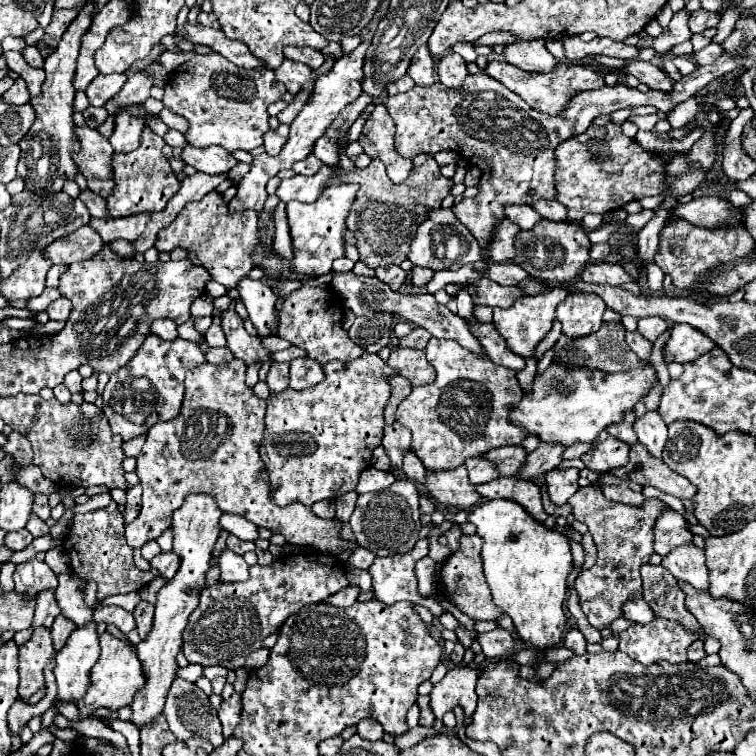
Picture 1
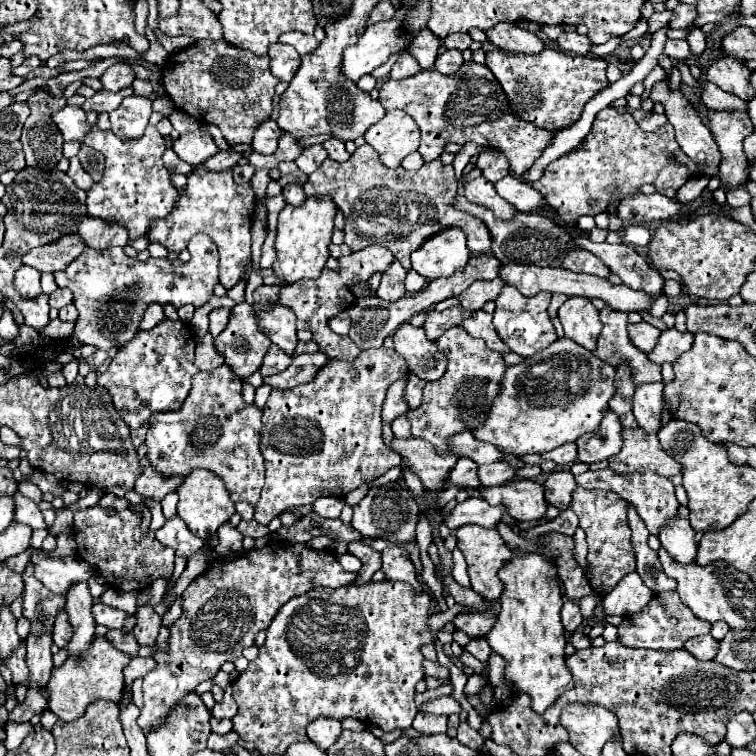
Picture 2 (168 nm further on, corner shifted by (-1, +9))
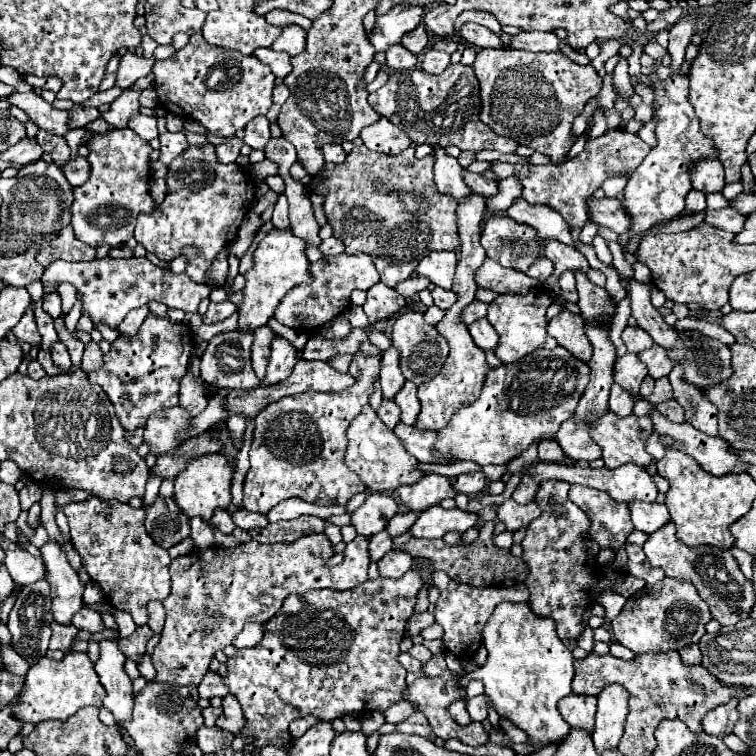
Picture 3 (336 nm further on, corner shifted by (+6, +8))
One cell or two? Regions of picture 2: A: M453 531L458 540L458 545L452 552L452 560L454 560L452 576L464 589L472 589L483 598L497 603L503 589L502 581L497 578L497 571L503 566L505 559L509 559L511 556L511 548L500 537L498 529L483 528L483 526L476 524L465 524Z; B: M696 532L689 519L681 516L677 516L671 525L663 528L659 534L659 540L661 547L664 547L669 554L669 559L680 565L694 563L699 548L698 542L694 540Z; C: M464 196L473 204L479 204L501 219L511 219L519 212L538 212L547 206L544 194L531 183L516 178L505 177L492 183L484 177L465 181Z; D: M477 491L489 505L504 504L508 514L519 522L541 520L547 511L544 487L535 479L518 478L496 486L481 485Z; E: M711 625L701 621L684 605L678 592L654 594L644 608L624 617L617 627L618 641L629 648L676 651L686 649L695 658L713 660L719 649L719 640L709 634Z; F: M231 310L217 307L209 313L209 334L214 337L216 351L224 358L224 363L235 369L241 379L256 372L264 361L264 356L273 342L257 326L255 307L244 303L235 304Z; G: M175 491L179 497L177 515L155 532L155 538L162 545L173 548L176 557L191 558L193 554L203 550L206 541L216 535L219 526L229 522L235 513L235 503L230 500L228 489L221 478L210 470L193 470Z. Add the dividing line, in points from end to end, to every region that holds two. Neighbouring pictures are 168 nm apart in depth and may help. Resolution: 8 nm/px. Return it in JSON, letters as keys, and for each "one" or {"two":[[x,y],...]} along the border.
{"A":{"two":[[457,545],[467,566],[466,571],[471,588]]},"B":"one","C":{"two":[[494,183],[495,190],[517,210]]},"D":"one","E":{"two":[[708,633],[691,637],[684,644],[684,647]]},"F":{"two":[[231,310],[228,314],[227,323],[215,338]]},"G":{"two":[[177,515],[190,530],[204,543]]}}

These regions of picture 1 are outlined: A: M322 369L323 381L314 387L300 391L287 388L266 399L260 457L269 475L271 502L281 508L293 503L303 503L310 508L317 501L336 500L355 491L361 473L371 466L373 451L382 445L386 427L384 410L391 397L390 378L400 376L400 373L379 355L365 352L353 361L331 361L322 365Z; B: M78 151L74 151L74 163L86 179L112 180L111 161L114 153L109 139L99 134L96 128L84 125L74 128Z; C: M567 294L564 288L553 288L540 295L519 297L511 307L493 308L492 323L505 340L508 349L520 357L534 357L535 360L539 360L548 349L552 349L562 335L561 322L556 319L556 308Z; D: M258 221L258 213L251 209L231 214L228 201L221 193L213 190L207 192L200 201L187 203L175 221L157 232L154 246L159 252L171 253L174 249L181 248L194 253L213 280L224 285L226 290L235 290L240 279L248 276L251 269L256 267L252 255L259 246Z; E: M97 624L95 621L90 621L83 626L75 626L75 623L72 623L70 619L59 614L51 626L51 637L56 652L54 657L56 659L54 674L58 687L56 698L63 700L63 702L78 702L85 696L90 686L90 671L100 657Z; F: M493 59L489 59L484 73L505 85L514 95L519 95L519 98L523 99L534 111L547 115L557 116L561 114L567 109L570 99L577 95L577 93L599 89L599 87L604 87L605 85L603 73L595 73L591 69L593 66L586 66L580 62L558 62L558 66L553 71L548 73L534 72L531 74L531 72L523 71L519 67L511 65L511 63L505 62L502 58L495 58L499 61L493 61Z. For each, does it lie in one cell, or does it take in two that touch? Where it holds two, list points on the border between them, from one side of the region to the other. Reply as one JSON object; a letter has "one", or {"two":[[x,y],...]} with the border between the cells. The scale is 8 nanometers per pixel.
{"A":"one","B":"one","C":{"two":[[555,318],[549,330],[535,348],[534,356]]},"D":"one","E":{"two":[[76,626],[66,640],[56,652]]},"F":"one"}

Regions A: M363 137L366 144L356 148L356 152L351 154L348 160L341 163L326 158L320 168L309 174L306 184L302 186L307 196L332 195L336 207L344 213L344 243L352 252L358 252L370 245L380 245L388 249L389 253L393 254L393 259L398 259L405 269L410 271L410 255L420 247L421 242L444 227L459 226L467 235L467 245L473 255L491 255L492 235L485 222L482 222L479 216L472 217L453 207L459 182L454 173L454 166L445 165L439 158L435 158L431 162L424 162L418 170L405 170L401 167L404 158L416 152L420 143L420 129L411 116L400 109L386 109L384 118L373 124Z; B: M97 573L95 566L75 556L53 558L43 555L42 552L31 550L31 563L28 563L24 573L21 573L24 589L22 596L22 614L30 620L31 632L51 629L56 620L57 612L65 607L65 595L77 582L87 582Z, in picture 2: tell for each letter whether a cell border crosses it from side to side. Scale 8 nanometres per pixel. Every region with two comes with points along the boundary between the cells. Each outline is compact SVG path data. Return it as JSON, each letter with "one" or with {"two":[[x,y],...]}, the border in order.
{"A":{"two":[[366,143],[375,150],[388,167],[392,169],[401,167]]},"B":{"two":[[32,563],[35,576],[53,592],[64,595]]}}

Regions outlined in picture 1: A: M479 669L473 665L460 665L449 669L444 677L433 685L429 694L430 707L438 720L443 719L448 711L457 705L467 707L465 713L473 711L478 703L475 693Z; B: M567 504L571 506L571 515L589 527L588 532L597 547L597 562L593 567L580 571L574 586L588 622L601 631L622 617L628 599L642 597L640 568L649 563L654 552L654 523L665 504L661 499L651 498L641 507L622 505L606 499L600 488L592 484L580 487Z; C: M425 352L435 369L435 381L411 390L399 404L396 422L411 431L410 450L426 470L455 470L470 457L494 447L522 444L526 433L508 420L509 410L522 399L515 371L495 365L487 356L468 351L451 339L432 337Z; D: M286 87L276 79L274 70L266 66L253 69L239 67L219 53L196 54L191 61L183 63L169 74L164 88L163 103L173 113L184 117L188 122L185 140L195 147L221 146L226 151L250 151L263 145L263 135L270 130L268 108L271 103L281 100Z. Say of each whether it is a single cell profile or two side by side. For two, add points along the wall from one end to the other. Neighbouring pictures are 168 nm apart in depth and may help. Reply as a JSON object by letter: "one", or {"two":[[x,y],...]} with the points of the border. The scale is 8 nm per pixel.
{"A":"one","B":"one","C":"one","D":"one"}

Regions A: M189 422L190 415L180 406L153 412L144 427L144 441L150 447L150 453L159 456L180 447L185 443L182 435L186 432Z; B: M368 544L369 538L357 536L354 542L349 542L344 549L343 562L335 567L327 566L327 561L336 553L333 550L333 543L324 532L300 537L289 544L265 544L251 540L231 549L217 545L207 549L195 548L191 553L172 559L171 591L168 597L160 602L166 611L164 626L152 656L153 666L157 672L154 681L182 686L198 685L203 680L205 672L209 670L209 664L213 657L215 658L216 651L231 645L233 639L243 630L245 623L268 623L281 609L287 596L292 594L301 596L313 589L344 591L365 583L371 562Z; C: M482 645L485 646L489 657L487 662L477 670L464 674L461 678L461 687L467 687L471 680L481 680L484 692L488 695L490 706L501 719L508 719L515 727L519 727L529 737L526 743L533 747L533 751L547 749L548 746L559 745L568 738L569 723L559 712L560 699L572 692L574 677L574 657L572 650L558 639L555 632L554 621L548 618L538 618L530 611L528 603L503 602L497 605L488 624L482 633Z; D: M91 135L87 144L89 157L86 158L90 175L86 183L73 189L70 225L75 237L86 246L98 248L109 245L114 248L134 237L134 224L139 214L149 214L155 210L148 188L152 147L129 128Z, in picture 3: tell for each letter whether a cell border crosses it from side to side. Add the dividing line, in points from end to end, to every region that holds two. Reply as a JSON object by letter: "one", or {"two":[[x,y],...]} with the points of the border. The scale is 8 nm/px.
{"A":"one","B":"one","C":"one","D":"one"}

